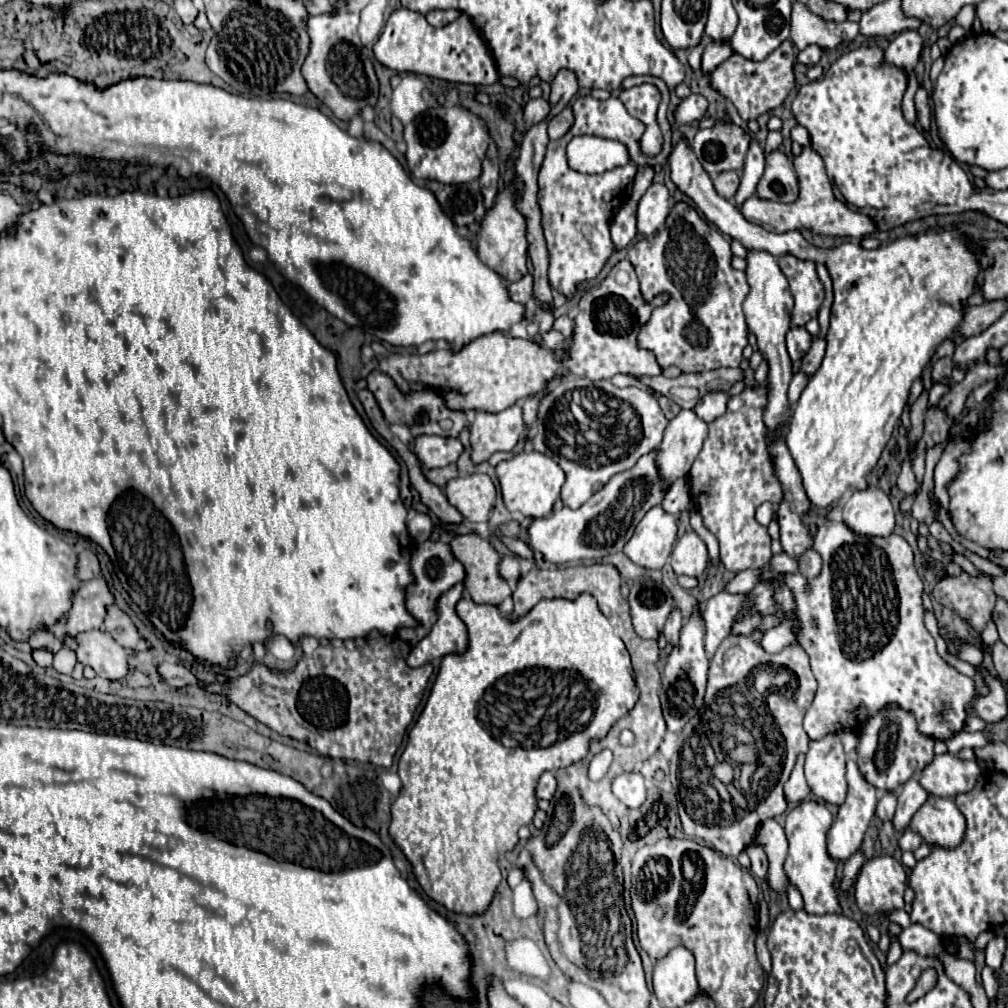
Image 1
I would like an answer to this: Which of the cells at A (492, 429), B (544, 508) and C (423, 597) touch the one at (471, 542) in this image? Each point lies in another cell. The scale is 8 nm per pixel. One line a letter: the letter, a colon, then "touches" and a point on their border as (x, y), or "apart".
A: apart
B: apart
C: touches (457, 560)

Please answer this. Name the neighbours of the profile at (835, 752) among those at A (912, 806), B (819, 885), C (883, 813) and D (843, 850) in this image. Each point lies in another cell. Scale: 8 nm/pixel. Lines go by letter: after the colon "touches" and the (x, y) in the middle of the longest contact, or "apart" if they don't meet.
A: apart
B: touches (820, 799)
C: apart
D: touches (846, 781)

